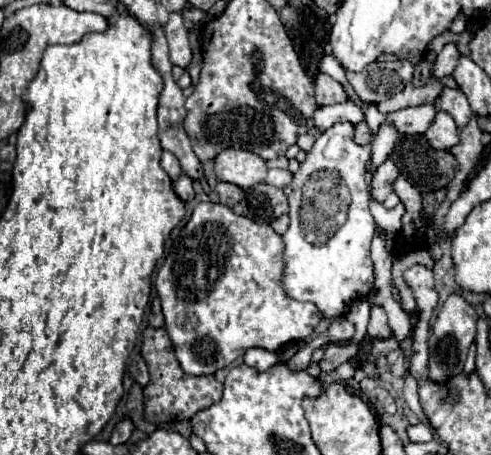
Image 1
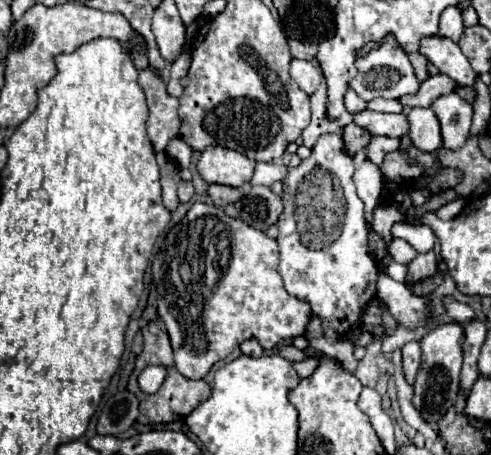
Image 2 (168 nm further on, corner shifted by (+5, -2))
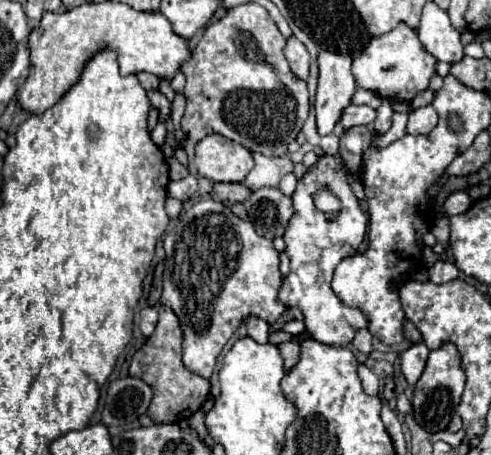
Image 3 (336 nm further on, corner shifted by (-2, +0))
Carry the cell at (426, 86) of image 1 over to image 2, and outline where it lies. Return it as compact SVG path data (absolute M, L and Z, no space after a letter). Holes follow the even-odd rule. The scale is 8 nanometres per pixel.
M436 74L436 76L430 76L428 80L422 82L418 94L414 94L414 96L402 96L400 102L402 102L404 108L414 108L414 106L428 108L440 94L450 94L456 86L458 84L450 76Z

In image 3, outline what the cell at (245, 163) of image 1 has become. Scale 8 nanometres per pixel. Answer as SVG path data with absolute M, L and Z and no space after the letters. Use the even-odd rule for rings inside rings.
M211 134L197 144L195 164L199 174L211 182L243 182L255 166L247 148L219 134Z

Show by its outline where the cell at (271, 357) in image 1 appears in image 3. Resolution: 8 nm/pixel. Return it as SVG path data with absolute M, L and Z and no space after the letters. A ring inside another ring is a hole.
M249 318L247 320L247 336L253 338L259 344L265 344L269 338L269 326L267 322L259 320L259 318Z

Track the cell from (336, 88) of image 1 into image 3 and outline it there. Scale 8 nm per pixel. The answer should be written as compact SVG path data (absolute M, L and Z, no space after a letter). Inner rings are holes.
M295 36L287 40L285 58L287 58L293 74L307 82L309 80L309 52L307 52L307 48Z

